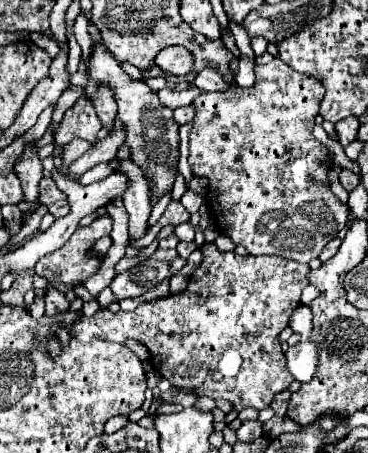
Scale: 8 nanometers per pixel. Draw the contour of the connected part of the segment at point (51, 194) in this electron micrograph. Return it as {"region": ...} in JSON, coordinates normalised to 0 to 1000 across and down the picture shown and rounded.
{"region":[[[120,391],[106,406],[103,446],[114,450],[109,442],[114,442],[114,446],[120,446],[120,453],[128,457],[130,450],[125,450],[125,446],[147,446],[147,442],[158,442],[158,450],[163,450],[163,455],[185,450],[179,430],[155,415],[149,402],[139,391]]]}

